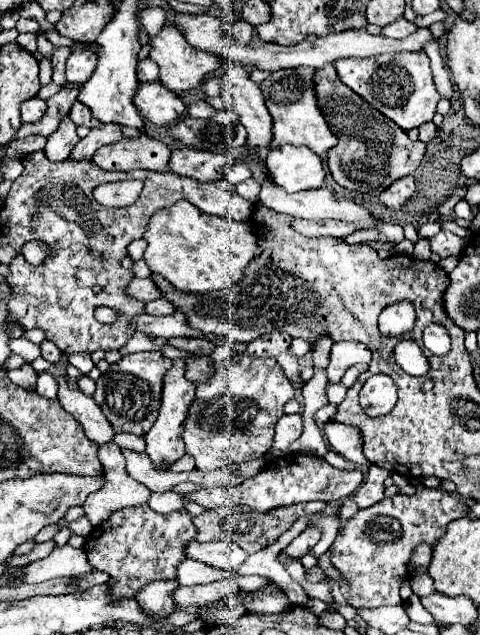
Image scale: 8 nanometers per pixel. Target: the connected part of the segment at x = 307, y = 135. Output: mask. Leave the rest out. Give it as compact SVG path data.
M282 69L272 75L268 75L260 89L264 93L266 107L274 119L274 145L306 145L316 155L326 155L328 149L332 149L338 139L336 135L326 127L326 121L318 109L316 95L312 89L312 73L314 69Z

